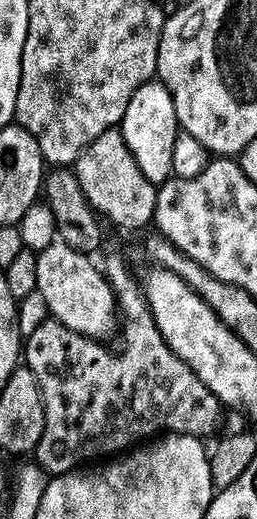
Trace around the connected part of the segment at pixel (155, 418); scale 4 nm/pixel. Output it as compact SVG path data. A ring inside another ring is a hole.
M122 257L108 258L104 272L120 310L120 337L122 333L124 340L134 341L134 350L113 353L102 346L105 344L101 340L80 335L53 319L40 323L36 331L24 337L24 365L32 371L32 375L36 375L44 403L44 435L40 435L40 443L35 447L32 457L47 475L68 473L87 463L121 454L163 431L186 433L199 439L206 439L209 433L219 432L218 420L224 413L223 406L193 373L192 367L178 358L161 337L139 278L130 274Z

